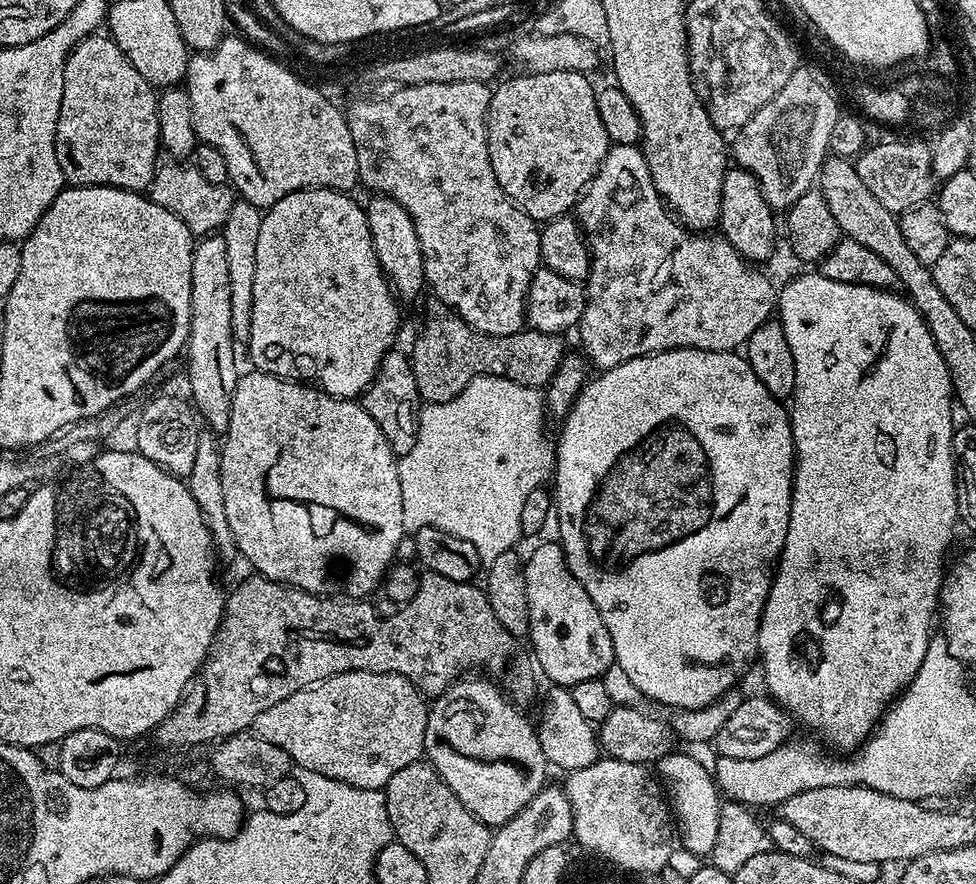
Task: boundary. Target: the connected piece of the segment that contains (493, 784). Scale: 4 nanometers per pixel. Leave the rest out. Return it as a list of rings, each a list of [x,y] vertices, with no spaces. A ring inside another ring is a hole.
[[[461,678],[451,684],[440,696],[431,701],[424,735],[424,756],[427,763],[454,790],[458,802],[466,806],[489,826],[499,826],[510,822],[540,789],[545,787],[544,771],[550,768],[548,759],[542,754],[537,729],[523,716],[521,709],[513,704],[495,683],[484,680]]]

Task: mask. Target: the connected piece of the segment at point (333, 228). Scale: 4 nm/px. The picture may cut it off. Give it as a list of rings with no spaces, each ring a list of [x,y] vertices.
[[[303,188],[300,192],[286,194],[272,208],[262,215],[262,230],[258,230],[258,258],[254,270],[254,302],[252,303],[252,334],[247,337],[248,352],[252,355],[251,367],[257,372],[270,372],[273,376],[285,378],[301,378],[308,381],[311,376],[320,376],[324,384],[328,384],[328,393],[339,396],[342,400],[356,400],[363,397],[364,391],[370,387],[384,361],[384,355],[397,343],[396,331],[400,328],[400,308],[392,286],[384,277],[382,266],[378,262],[378,254],[374,250],[374,242],[370,238],[368,214],[352,201],[351,195],[335,192],[329,188]]]

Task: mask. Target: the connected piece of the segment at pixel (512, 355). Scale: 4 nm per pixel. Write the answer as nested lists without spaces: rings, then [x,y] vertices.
[[[429,298],[424,304],[424,317],[420,320],[420,333],[410,347],[410,359],[414,370],[414,382],[418,382],[418,394],[424,404],[441,404],[450,402],[474,378],[479,376],[497,376],[510,382],[518,382],[518,386],[543,389],[554,378],[562,358],[566,354],[563,335],[554,332],[533,332],[521,330],[505,336],[491,336],[485,332],[474,330],[454,310],[450,310],[438,299]]]

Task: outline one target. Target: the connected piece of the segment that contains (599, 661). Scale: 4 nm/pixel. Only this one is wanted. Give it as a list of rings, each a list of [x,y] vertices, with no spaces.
[[[540,542],[537,545],[537,548],[524,560],[528,603],[527,639],[532,640],[531,651],[534,653],[535,663],[538,668],[540,663],[539,671],[541,673],[544,671],[552,679],[551,683],[556,686],[571,686],[587,680],[599,680],[616,659],[614,646],[610,642],[610,630],[606,630],[606,622],[602,622],[602,614],[598,614],[598,606],[590,602],[590,594],[582,590],[582,582],[574,578],[564,557],[564,549],[559,543]]]

